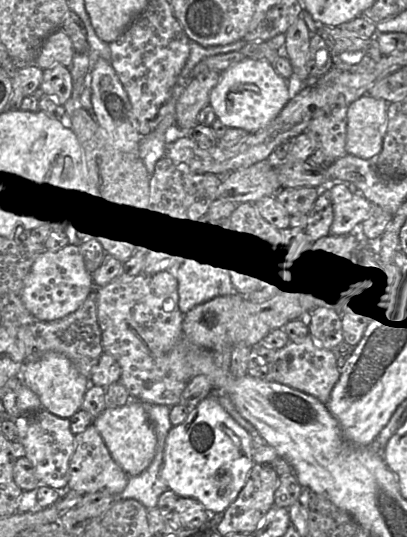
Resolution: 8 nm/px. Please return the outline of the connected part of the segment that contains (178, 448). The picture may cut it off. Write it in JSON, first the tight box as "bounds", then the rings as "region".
{"bounds":[161,393,254,514],"region":[[[212,393],[189,410],[184,422],[170,429],[161,475],[179,497],[196,499],[211,514],[216,514],[225,512],[235,501],[254,464],[249,432],[225,411]]]}

